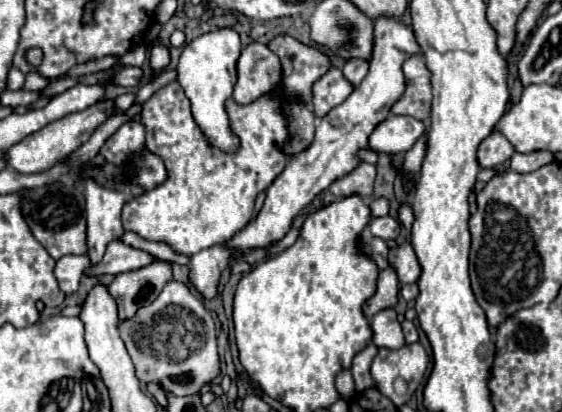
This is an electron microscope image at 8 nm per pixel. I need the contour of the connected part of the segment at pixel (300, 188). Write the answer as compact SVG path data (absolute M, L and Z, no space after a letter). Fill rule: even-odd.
M377 18L375 20L375 32L373 32L373 54L371 54L371 68L369 74L363 78L359 88L351 92L351 96L341 104L329 110L327 116L321 118L321 124L315 130L315 138L303 154L295 154L295 158L289 160L285 170L273 180L273 184L267 188L265 204L259 212L259 216L249 222L243 230L239 230L227 246L241 250L235 258L241 260L243 252L249 248L267 248L271 242L285 236L285 232L291 228L293 218L323 190L327 190L335 180L347 176L351 170L355 170L363 160L357 156L361 148L369 150L369 136L375 130L377 124L381 124L387 116L391 106L403 96L403 62L411 56L419 54L419 44L415 42L413 32L399 20L391 18Z

